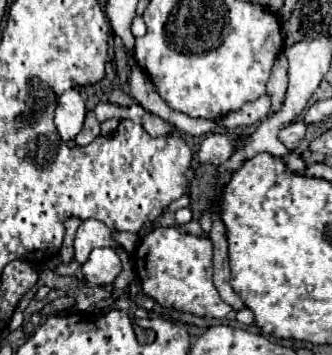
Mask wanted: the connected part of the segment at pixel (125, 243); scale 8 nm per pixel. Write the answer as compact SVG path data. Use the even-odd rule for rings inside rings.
M113 231L112 236L128 253L133 253L140 242L138 234L131 232Z

